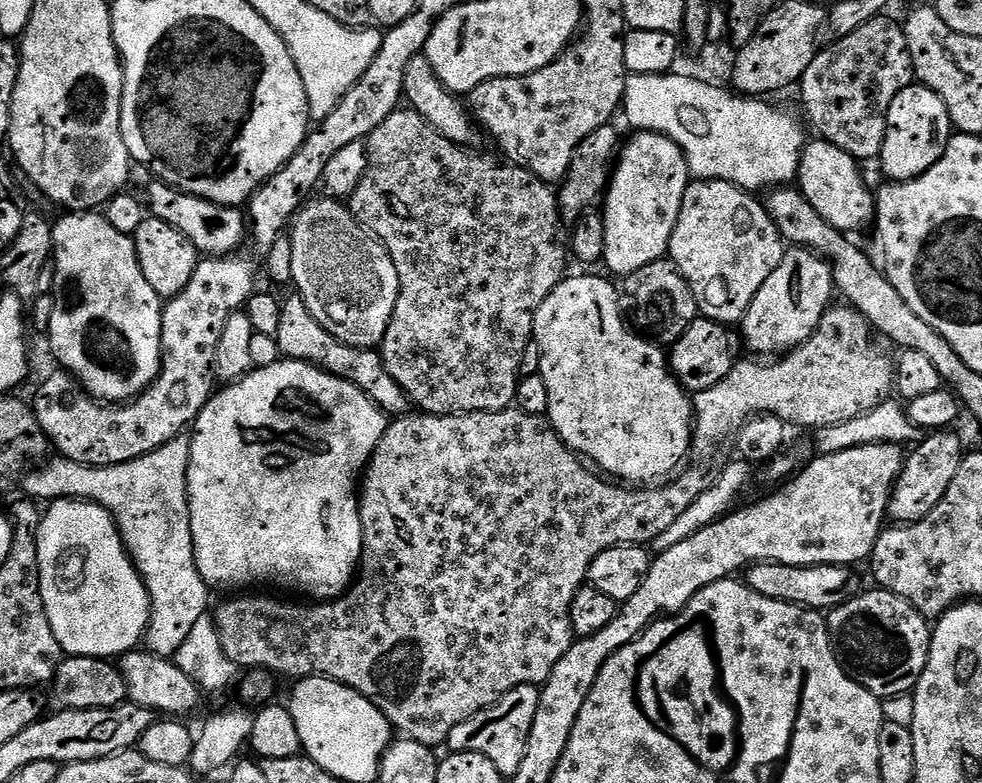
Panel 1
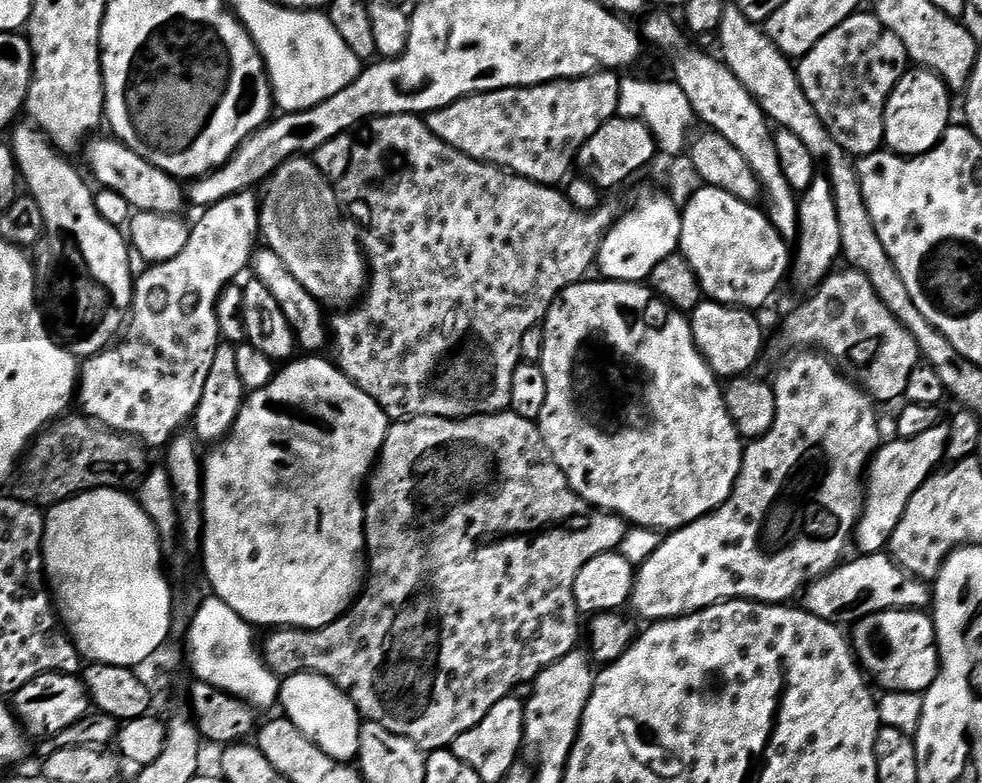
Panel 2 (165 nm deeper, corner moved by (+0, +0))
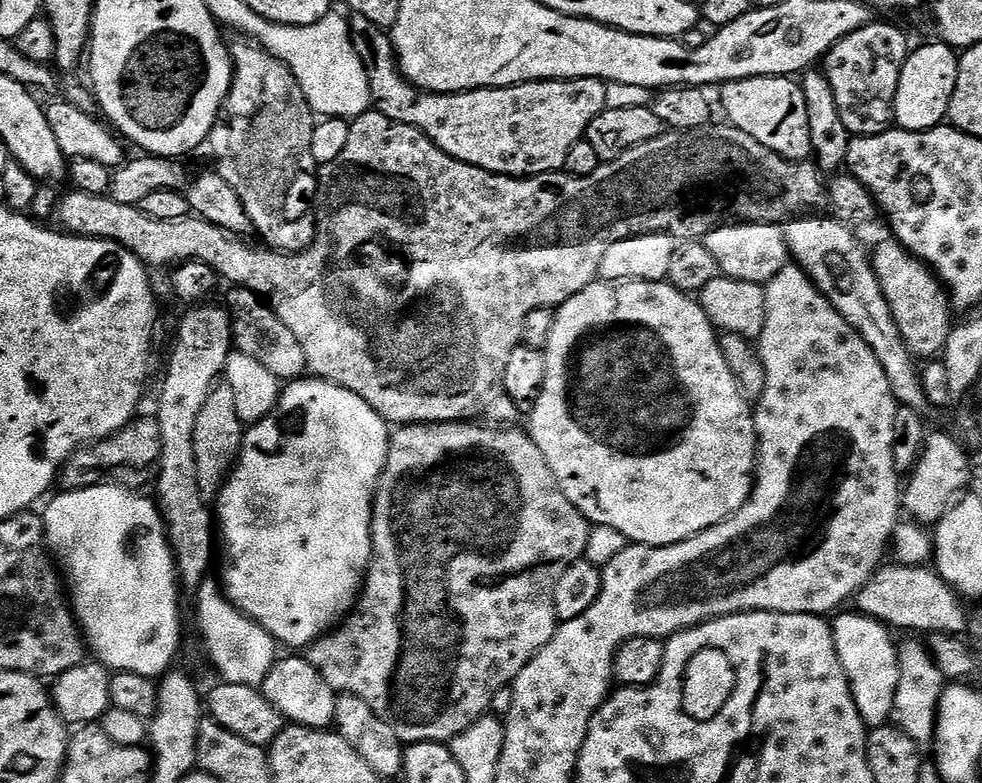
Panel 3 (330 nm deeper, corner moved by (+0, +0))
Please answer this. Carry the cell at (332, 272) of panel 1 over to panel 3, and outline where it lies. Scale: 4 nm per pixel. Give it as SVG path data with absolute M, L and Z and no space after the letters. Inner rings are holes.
M244 38L239 41L241 44L232 44L230 51L232 53L232 62L234 71L232 73L232 89L228 91L228 98L224 101L222 109L222 118L217 120L213 126L211 134L206 141L207 151L212 151L212 156L217 160L218 171L222 178L226 178L226 182L230 182L230 186L234 186L234 190L238 194L238 198L242 202L242 206L246 210L246 214L252 220L253 229L258 233L265 245L270 248L275 248L277 252L291 254L293 252L303 252L312 244L312 239L316 236L316 218L314 215L314 201L316 198L316 189L318 180L315 175L303 176L296 169L296 164L306 164L306 166L314 165L314 154L310 154L310 138L314 134L318 120L314 115L312 107L308 105L306 94L302 94L302 86L298 86L298 78L294 78L294 74L290 69L283 64L282 61L276 60L268 55L259 44Z

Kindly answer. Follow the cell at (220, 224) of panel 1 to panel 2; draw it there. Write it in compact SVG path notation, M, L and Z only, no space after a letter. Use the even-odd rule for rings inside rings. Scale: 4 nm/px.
M115 138L107 139L96 140L88 148L88 168L93 176L91 179L100 188L109 188L122 194L122 198L126 198L126 202L130 202L130 206L136 212L153 212L167 216L183 213L186 190L177 177L146 162L146 158L130 150L122 141Z

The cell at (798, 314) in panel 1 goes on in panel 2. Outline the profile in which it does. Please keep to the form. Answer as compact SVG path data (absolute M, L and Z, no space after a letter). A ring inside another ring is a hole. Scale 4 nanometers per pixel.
M817 175L812 185L799 197L798 203L800 205L800 231L794 244L794 259L790 264L790 280L793 280L800 288L815 290L837 267L836 259L839 261L842 256L842 229L838 227L838 210L834 210L832 183L828 181L827 175Z

